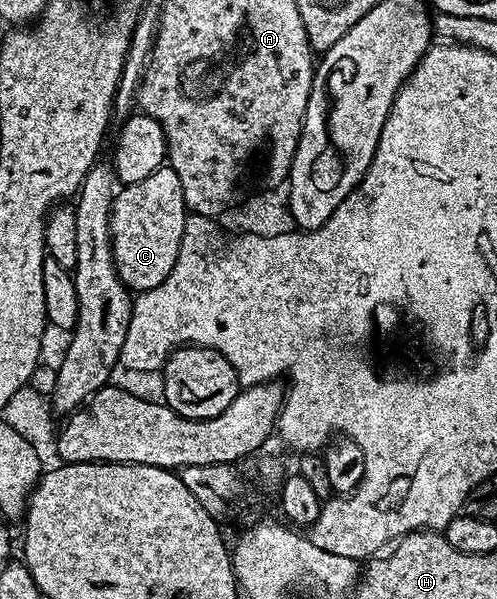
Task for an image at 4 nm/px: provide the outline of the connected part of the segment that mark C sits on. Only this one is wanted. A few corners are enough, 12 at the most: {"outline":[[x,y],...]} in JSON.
{"outline":[[179,175],[114,196],[109,234],[126,289],[171,275],[186,216]]}

